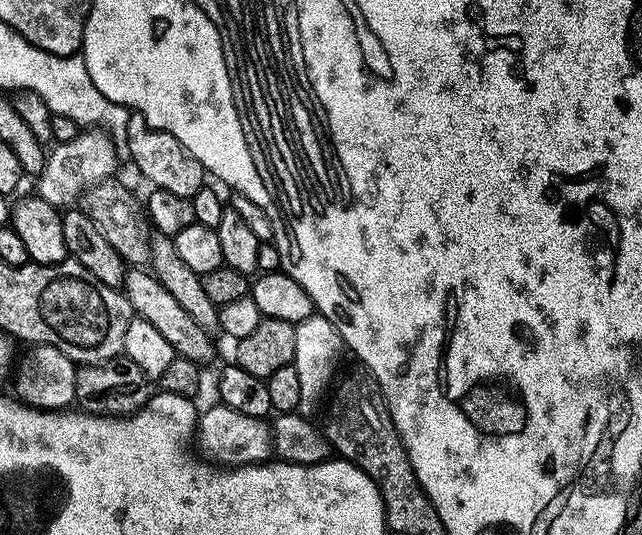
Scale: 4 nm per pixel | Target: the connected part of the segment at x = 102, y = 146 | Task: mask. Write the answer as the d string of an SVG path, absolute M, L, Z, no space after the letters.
M84 130L74 138L74 142L56 144L47 153L44 168L35 181L35 191L46 202L55 208L64 210L75 205L88 189L98 182L109 179L116 168L118 149L107 132L99 130Z

